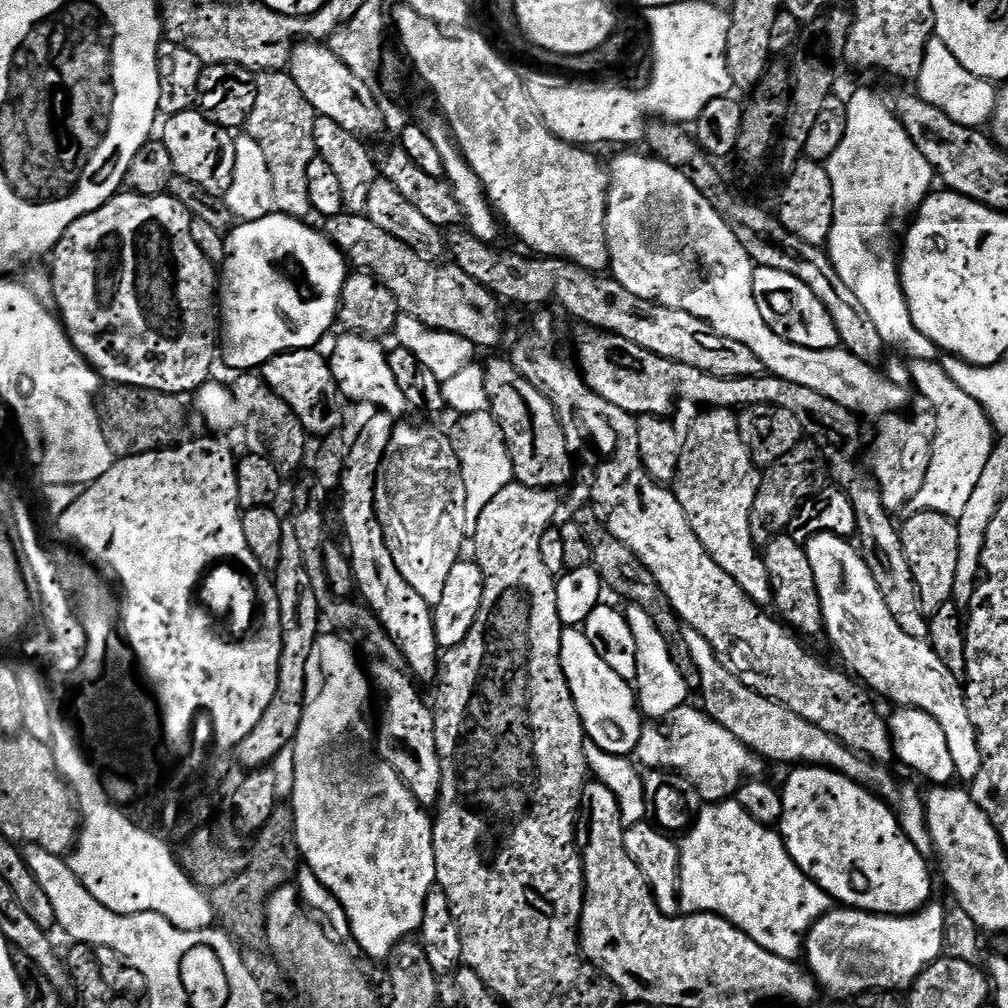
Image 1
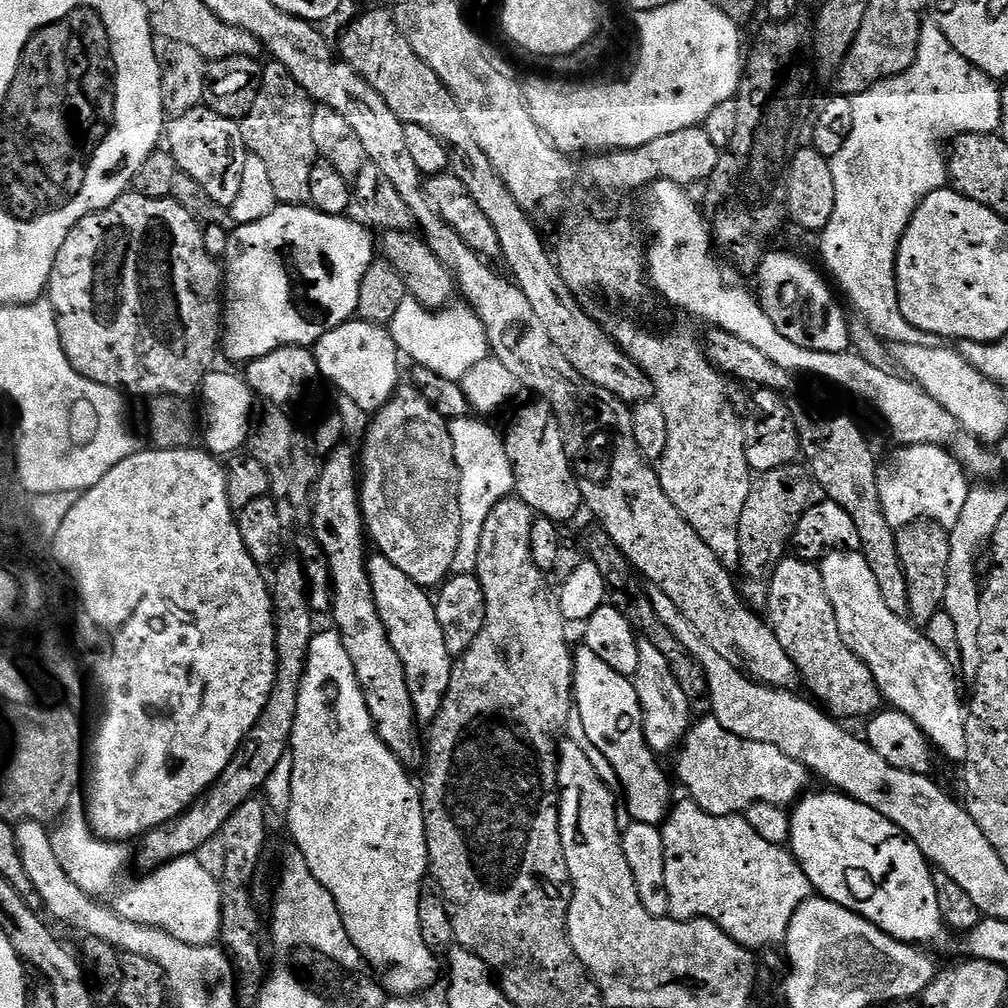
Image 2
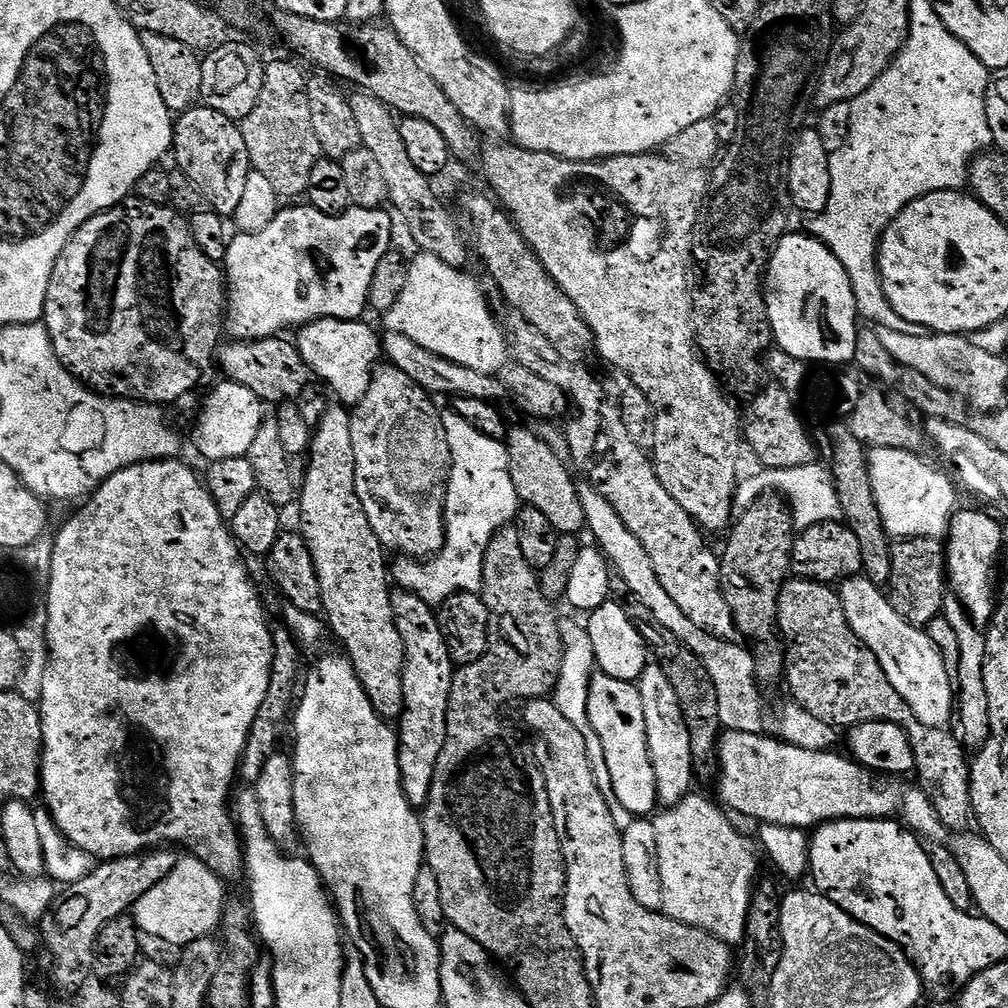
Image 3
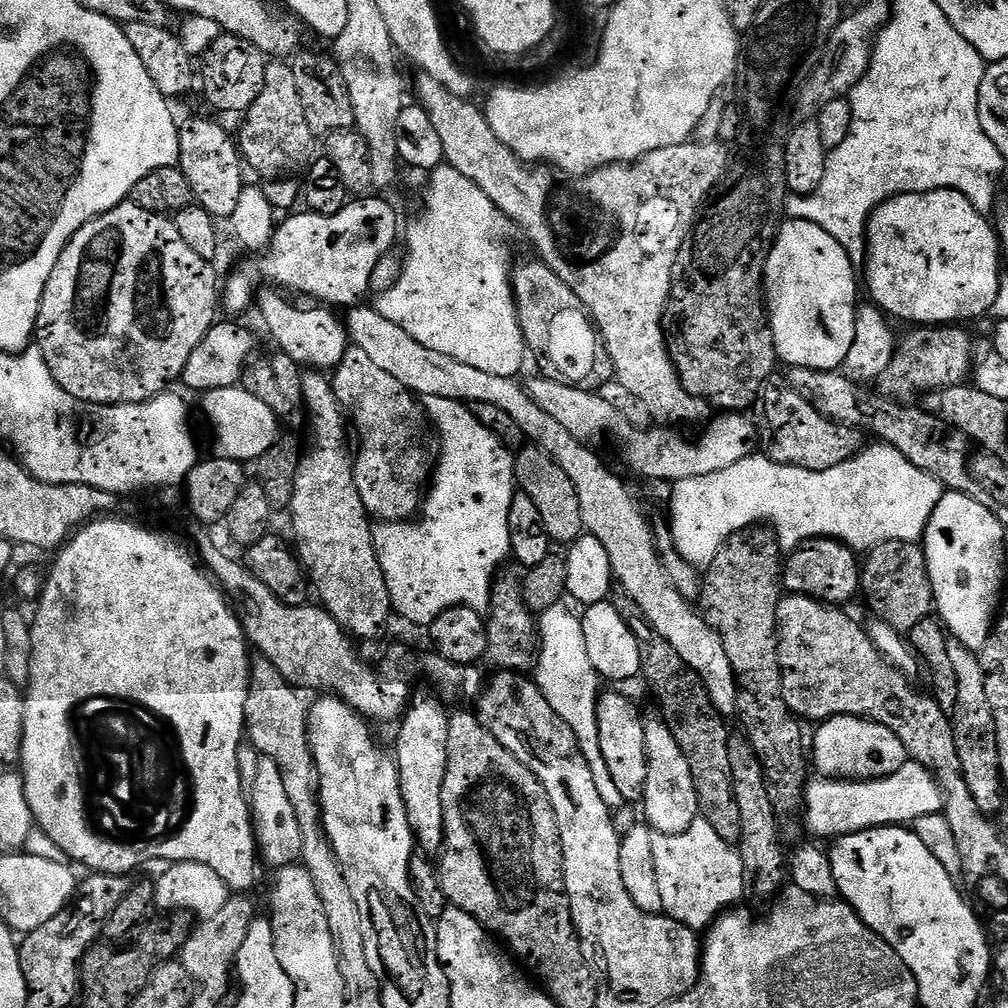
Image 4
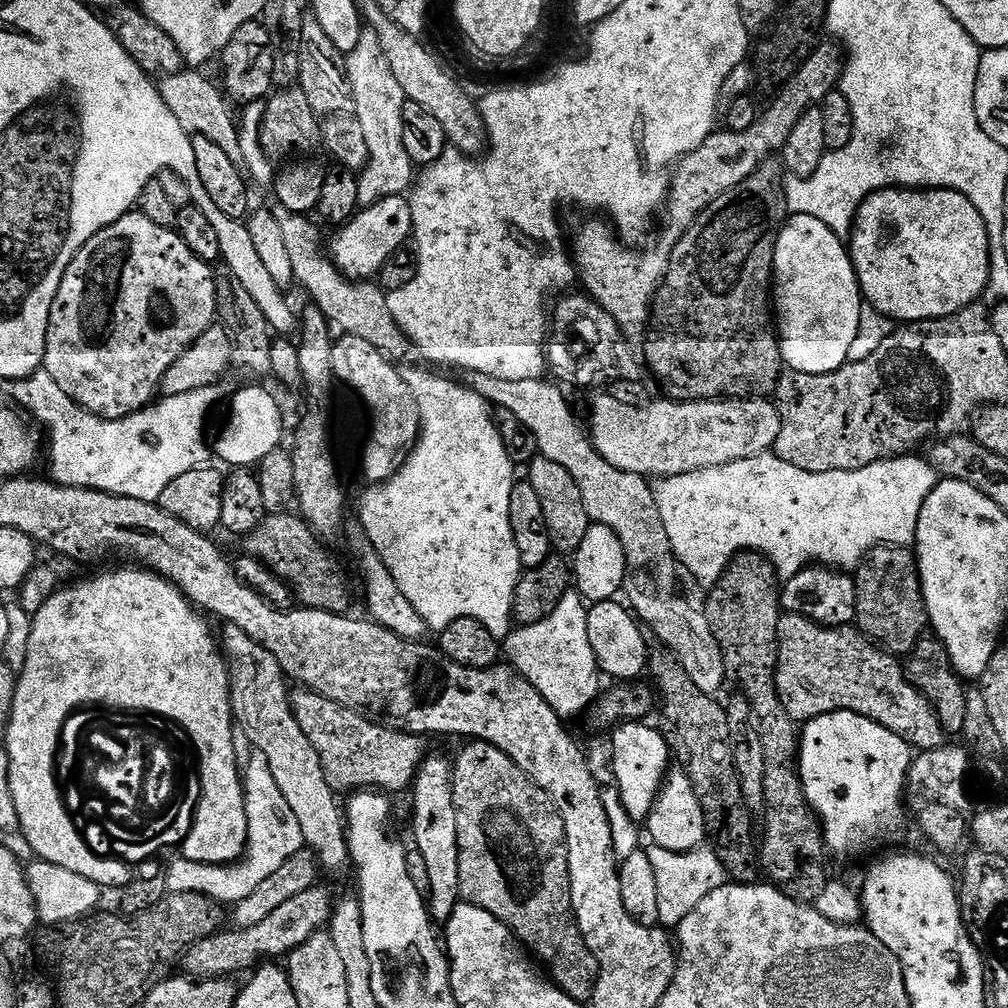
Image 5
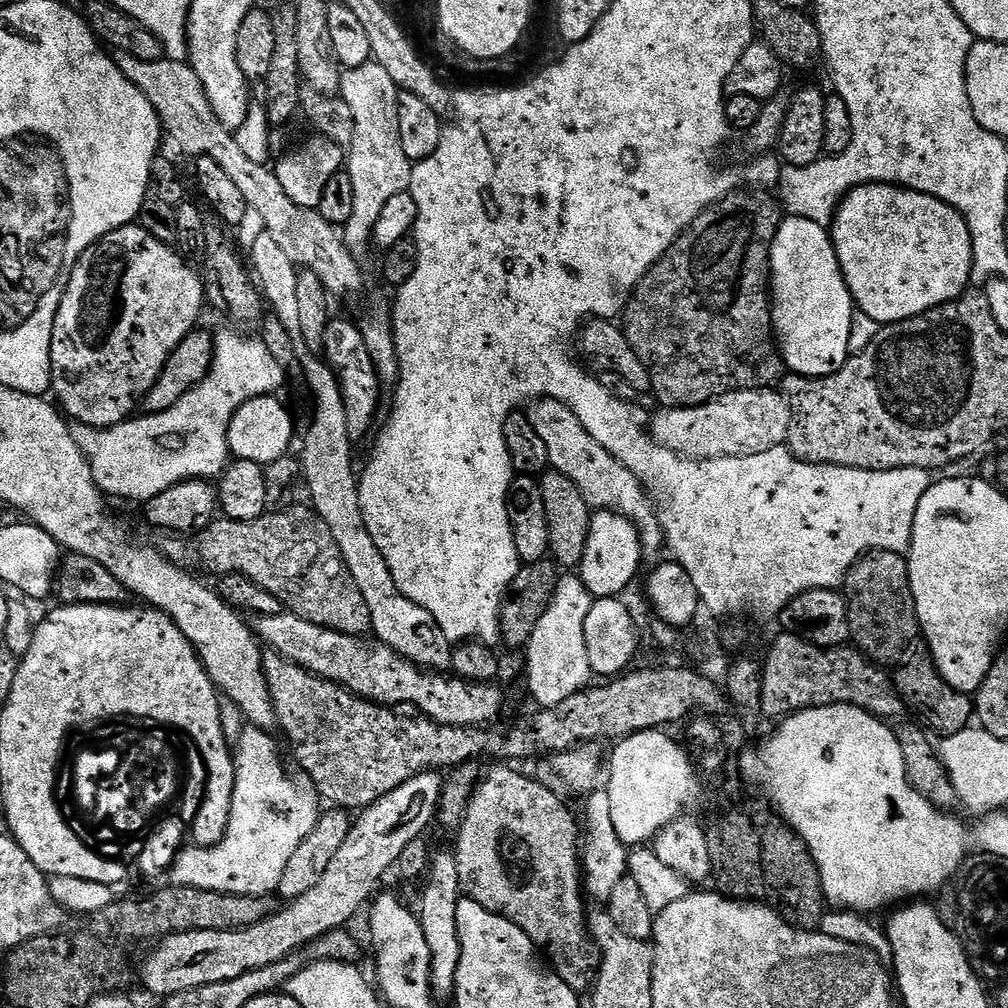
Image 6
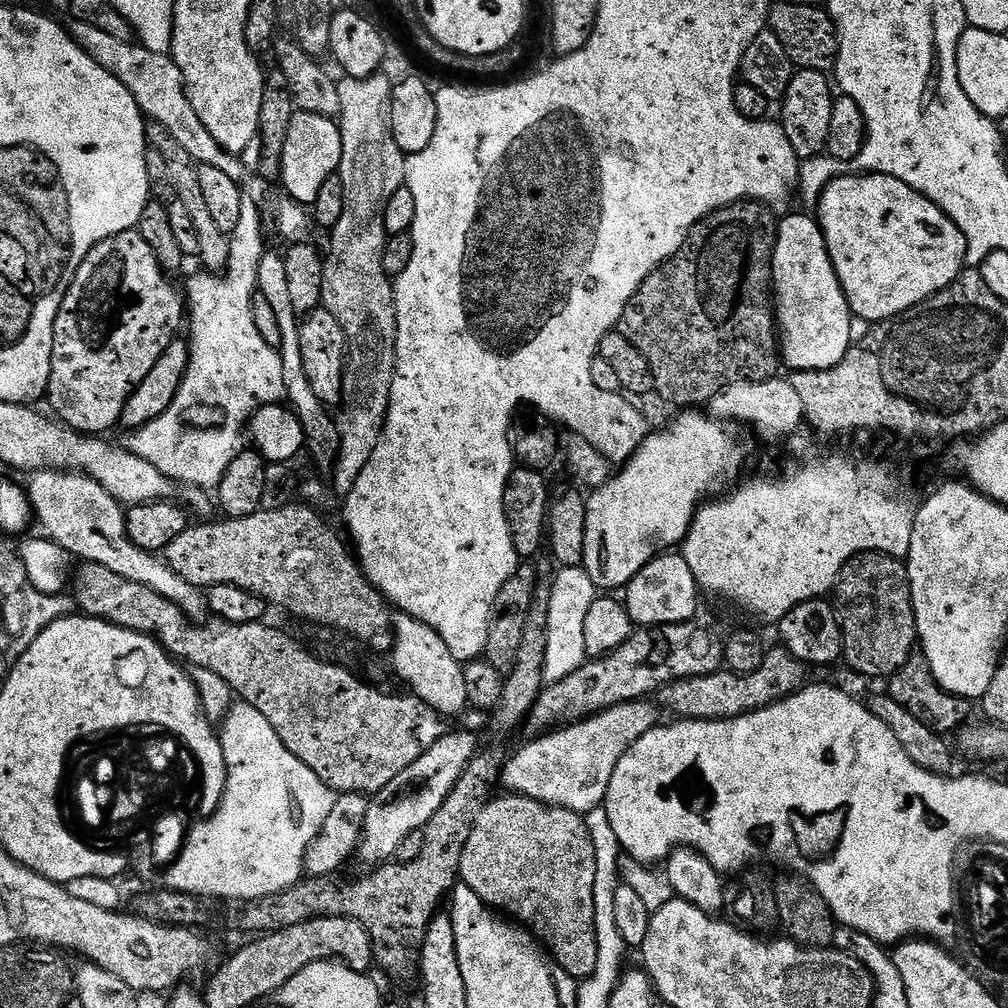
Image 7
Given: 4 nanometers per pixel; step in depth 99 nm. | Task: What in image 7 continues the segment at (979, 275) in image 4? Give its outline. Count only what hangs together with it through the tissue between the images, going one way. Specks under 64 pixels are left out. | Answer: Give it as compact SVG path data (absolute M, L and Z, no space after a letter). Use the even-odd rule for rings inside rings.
M845 174L829 182L818 201L818 209L820 208L820 216L818 215L818 223L824 241L828 247L830 254L830 262L836 271L838 282L844 291L844 297L848 303L848 308L852 311L853 316L864 318L871 322L879 322L889 320L898 314L902 314L906 310L910 310L914 306L918 306L924 300L929 300L936 292L940 292L946 286L950 286L950 282L954 282L960 277L966 265L964 263L964 255L966 254L966 238L962 234L962 230L958 230L956 223L943 212L934 202L926 199L922 193L915 192L910 186L906 186L906 182L902 182L893 176L871 175L871 174Z

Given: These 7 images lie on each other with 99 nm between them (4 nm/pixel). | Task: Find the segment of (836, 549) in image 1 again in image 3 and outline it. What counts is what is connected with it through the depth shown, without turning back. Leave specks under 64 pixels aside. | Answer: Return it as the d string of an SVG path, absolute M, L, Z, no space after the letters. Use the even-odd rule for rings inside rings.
M862 574L839 585L842 610L856 637L878 658L890 686L902 694L906 706L914 710L914 718L931 728L947 729L954 720L954 678L946 674L946 662L938 654L938 646L930 642L923 627L906 622L888 601L881 585L870 582Z

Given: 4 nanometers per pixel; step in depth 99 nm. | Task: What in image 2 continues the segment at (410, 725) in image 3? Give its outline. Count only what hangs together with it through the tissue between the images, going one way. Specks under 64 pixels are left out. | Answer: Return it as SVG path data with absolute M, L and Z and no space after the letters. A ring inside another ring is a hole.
M369 555L368 574L382 626L386 626L390 646L394 646L394 654L398 654L406 674L406 690L410 694L413 712L421 725L431 725L438 710L442 710L454 663L454 657L450 650L446 650L446 642L442 639L442 626L438 626L433 597L419 584L406 578L406 574L402 574L402 570L385 556Z

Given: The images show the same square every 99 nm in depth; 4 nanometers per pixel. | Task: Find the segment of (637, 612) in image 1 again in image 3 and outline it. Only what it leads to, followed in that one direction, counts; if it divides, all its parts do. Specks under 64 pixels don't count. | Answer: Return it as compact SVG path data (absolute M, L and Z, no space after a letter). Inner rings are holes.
M650 662L640 675L638 687L642 694L642 710L646 714L646 738L650 750L650 762L654 766L656 798L661 805L677 804L693 791L694 769L690 750L690 730L682 718L682 708L678 706L678 694L670 686L670 678L660 668L659 663Z

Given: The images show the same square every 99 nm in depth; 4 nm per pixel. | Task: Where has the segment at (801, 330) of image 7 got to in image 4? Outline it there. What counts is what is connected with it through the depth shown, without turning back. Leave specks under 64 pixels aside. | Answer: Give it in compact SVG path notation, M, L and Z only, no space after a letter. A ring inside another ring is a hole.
M785 219L770 250L769 260L766 262L763 288L763 295L766 297L768 320L772 324L772 333L776 343L776 355L783 363L785 360L788 366L792 368L809 368L815 372L834 372L841 367L850 351L850 346L854 343L855 316L858 309L858 301L856 302L856 276L858 280L858 272L852 263L852 259L846 254L846 250L842 250L842 246L838 246L838 242L826 230L822 230L822 227L815 225L814 222Z

